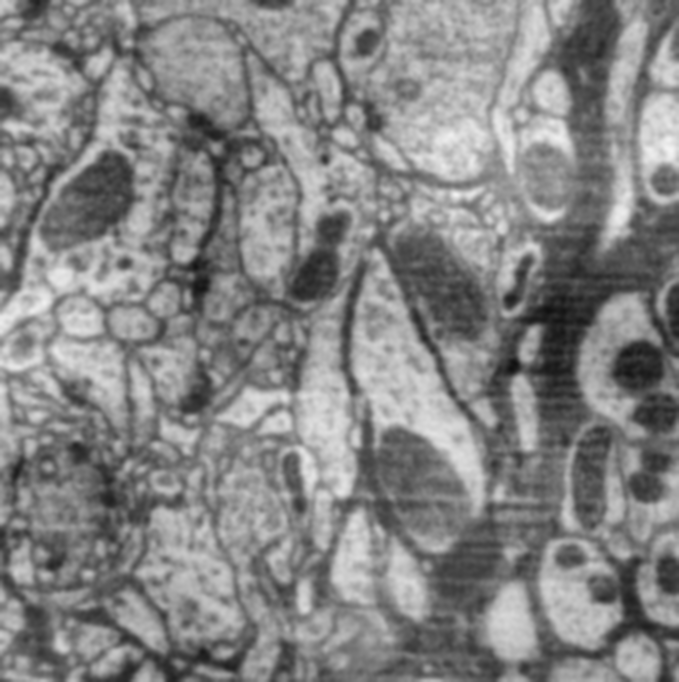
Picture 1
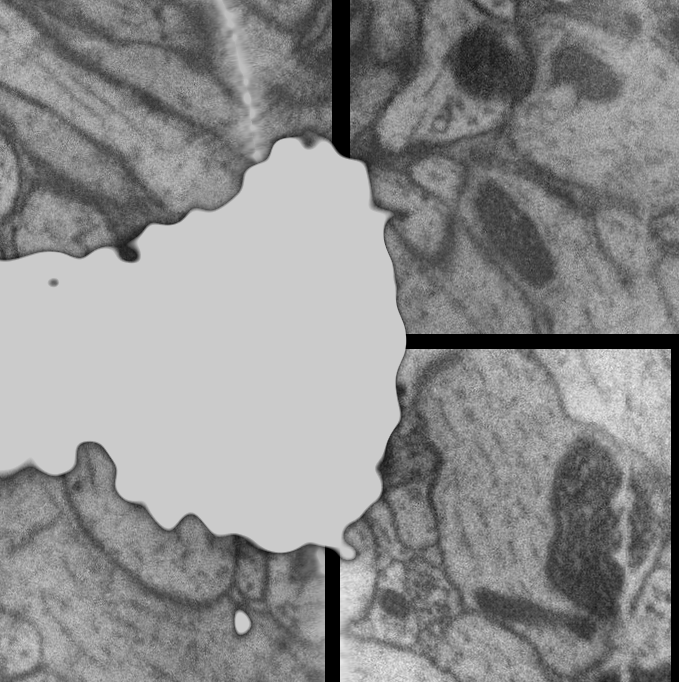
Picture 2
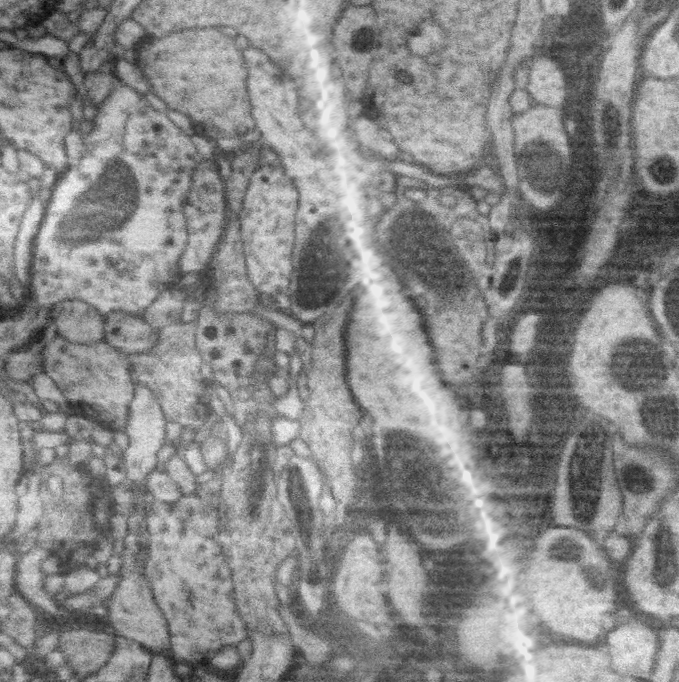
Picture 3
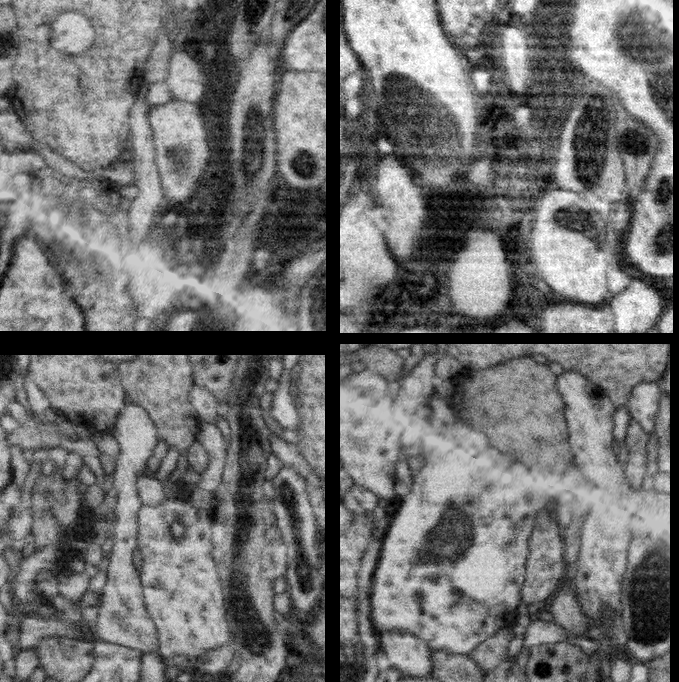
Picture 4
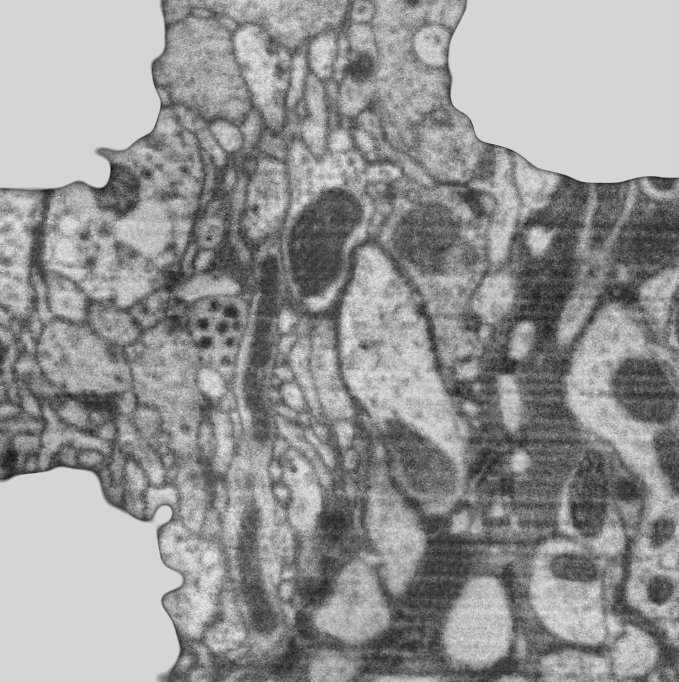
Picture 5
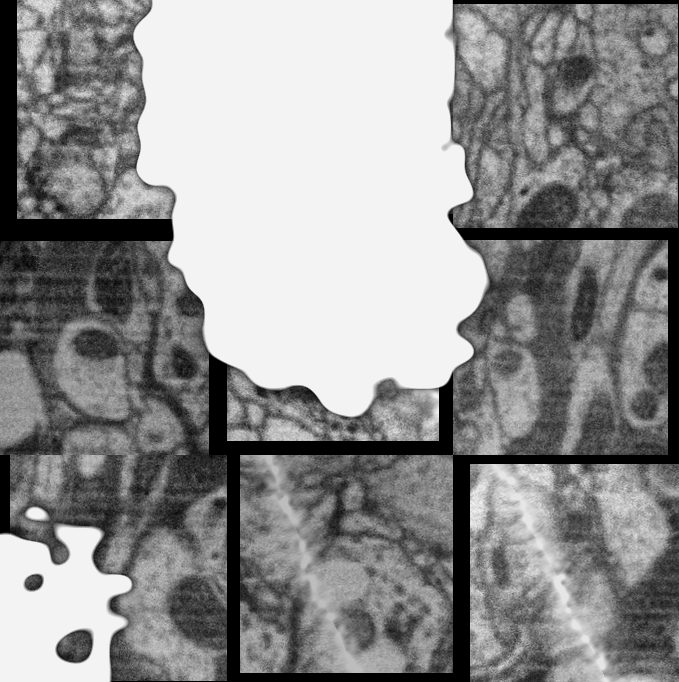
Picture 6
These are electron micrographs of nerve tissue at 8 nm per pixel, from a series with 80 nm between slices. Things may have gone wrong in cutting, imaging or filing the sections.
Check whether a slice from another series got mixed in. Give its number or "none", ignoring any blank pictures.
2

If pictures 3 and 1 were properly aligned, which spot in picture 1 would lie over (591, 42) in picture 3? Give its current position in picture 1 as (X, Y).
(594, 51)

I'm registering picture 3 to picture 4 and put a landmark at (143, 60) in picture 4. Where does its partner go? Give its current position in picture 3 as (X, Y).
(501, 64)

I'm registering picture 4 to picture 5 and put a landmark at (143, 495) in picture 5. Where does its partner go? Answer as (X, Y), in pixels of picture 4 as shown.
(136, 512)

